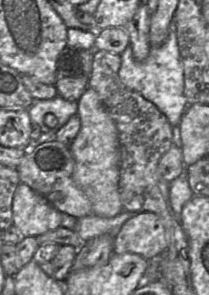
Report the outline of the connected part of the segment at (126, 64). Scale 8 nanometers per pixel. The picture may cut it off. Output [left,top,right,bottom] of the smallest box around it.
[119,16,188,127]

